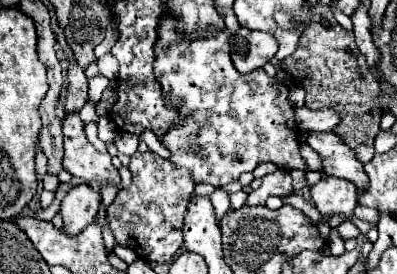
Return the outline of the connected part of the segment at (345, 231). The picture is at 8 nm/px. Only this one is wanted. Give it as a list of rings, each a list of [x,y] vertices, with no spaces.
[[[346,220],[344,224],[340,224],[340,226],[338,226],[338,232],[340,232],[340,236],[342,236],[344,240],[348,240],[348,238],[358,238],[358,236],[360,236],[360,230],[358,230],[358,226],[356,226],[352,220]]]

